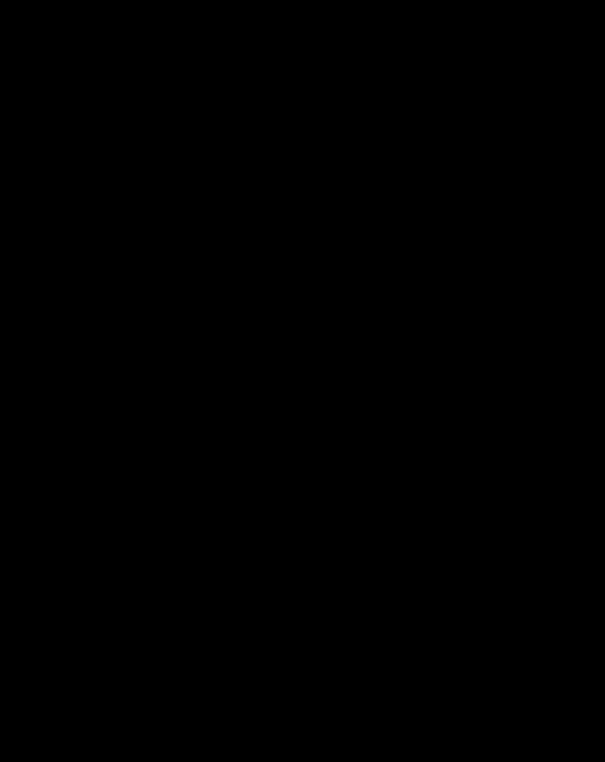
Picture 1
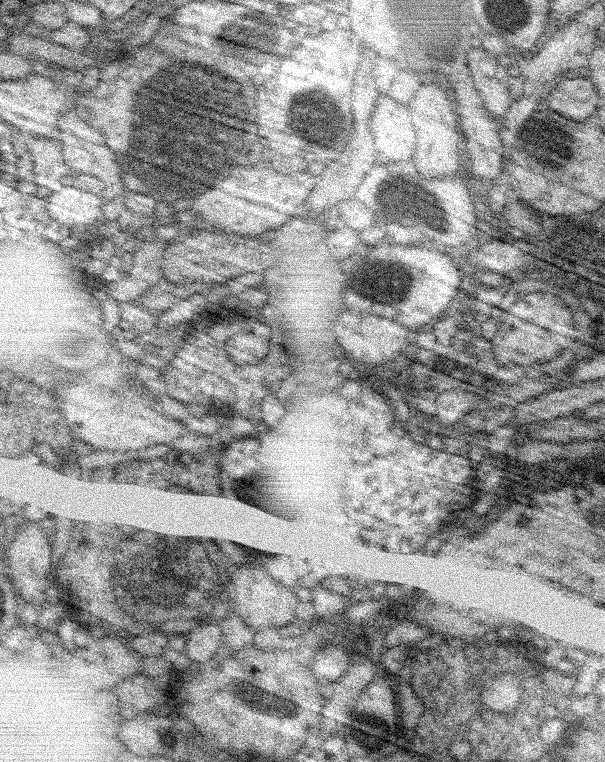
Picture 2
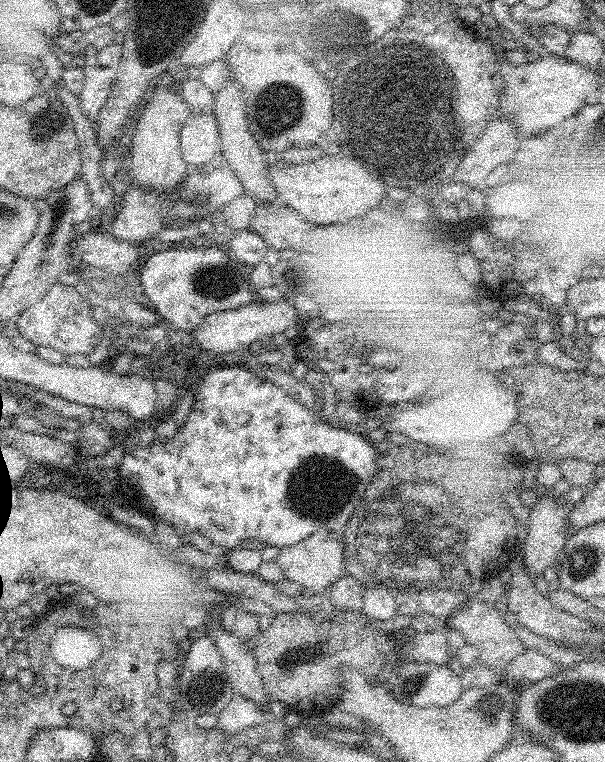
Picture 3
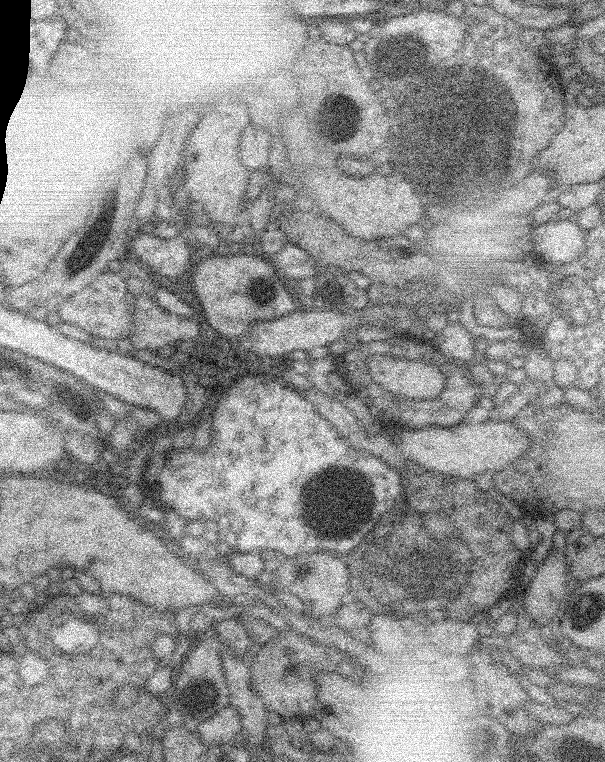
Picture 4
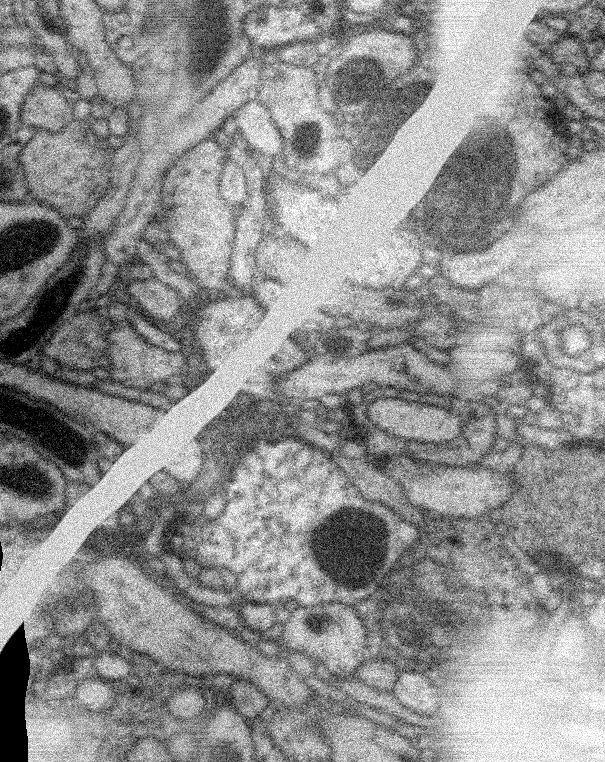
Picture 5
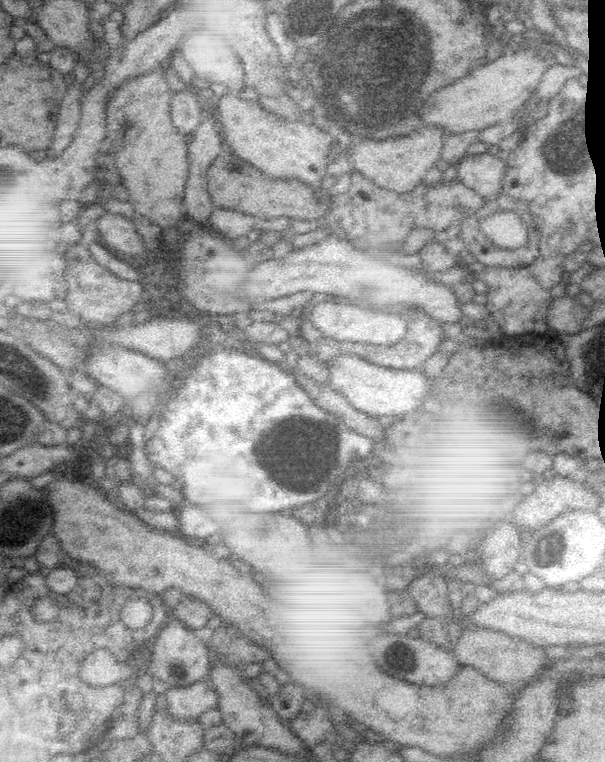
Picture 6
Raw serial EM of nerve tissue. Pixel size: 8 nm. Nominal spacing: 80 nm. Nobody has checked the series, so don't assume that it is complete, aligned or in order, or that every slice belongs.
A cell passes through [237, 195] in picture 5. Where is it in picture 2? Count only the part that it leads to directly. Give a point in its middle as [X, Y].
[390, 126]

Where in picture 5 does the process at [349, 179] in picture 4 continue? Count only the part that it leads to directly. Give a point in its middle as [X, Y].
[382, 258]

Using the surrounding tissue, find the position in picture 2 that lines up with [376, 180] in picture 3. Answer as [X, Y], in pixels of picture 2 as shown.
[213, 190]

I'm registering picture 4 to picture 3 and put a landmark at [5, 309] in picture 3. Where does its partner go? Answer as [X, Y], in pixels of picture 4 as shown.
[42, 288]

